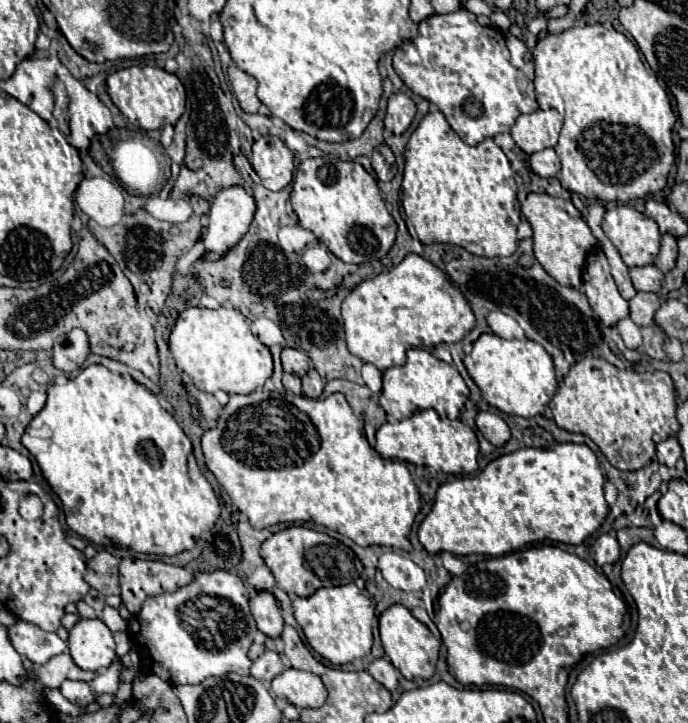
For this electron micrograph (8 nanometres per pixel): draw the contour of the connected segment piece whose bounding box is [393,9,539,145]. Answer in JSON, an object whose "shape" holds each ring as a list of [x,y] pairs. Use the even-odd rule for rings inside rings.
{"shape":[[[459,9],[449,15],[431,15],[419,23],[419,35],[403,43],[393,55],[393,67],[403,83],[445,115],[451,129],[467,143],[477,145],[487,137],[497,133],[509,133],[515,119],[522,114],[529,114],[539,107],[533,81],[530,81],[509,61],[509,49],[505,45],[505,35],[495,27],[483,27],[477,23],[475,15]]]}

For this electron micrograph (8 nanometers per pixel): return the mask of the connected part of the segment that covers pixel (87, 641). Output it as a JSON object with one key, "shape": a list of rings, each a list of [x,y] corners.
{"shape":[[[81,619],[69,631],[69,649],[77,667],[99,671],[113,663],[115,641],[101,619]]]}

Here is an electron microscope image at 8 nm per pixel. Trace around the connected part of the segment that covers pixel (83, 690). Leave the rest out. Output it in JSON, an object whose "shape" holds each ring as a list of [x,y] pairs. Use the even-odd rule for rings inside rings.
{"shape":[[[65,681],[61,685],[61,693],[67,701],[75,703],[75,705],[89,705],[95,701],[95,695],[91,691],[91,687],[83,681]]]}

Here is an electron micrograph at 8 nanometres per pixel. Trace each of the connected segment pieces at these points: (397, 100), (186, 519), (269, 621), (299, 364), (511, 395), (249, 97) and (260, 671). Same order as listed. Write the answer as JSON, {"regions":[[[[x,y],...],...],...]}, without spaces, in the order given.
{"regions":[[[[393,93],[389,97],[387,115],[385,115],[385,129],[393,135],[401,135],[409,129],[411,121],[415,117],[415,103],[405,93]]],[[[89,365],[65,385],[49,385],[47,403],[27,425],[21,443],[37,459],[47,483],[61,499],[69,529],[91,543],[177,555],[193,549],[201,533],[219,519],[219,499],[199,471],[191,441],[173,415],[129,375],[111,373],[103,365]]],[[[267,591],[255,593],[251,599],[251,613],[255,617],[257,629],[267,637],[281,637],[283,631],[283,617],[281,609],[275,603],[275,597]]],[[[283,349],[281,363],[283,363],[283,371],[299,375],[299,377],[303,377],[309,369],[309,357],[301,349]]],[[[483,333],[473,351],[463,357],[475,385],[481,389],[483,399],[503,413],[519,417],[535,417],[545,411],[557,391],[557,375],[551,355],[531,339],[501,339],[493,333]]],[[[229,65],[227,75],[229,75],[231,87],[235,91],[235,97],[241,105],[241,109],[245,113],[257,113],[257,109],[261,105],[261,101],[257,99],[257,81],[235,65]]],[[[265,651],[261,657],[257,657],[251,665],[251,675],[263,683],[269,683],[275,675],[279,675],[285,669],[281,655],[273,651]]]]}

